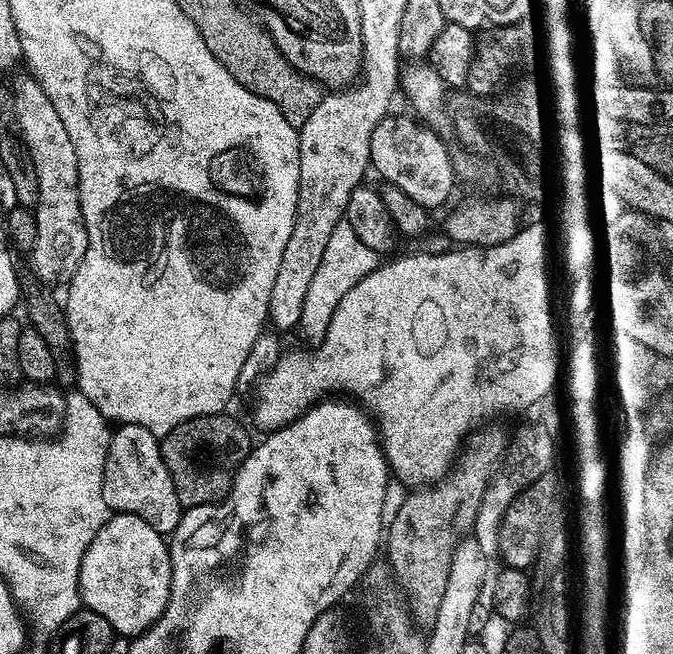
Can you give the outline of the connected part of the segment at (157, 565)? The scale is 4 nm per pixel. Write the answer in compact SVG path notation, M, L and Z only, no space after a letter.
M118 512L109 515L108 521L94 534L94 542L86 550L82 558L80 570L80 599L83 607L94 614L102 614L106 622L110 622L113 633L120 632L127 638L135 638L145 632L166 610L170 594L170 578L172 577L172 554L169 545L164 544L165 537L150 522L142 522L134 514Z

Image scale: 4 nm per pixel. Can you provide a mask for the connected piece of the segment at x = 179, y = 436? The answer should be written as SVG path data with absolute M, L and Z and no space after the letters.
M217 414L190 418L186 422L174 426L174 430L167 432L159 441L160 457L170 474L181 509L200 507L203 504L219 505L231 492L232 480L236 477L240 463L249 451L250 443L248 444L248 436L244 433L243 426L234 417L228 415Z

